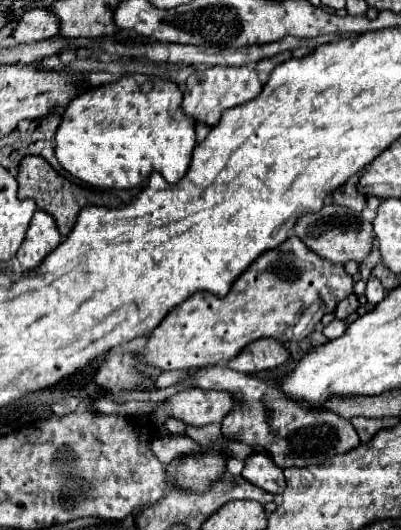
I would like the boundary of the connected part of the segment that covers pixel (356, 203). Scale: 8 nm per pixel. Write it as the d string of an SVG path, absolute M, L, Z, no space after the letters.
M348 181L348 185L344 185L344 189L338 189L334 193L334 203L362 211L366 207L366 197L364 197L364 193L358 191L358 181L352 181L352 183Z

